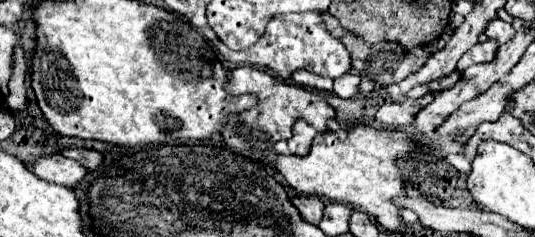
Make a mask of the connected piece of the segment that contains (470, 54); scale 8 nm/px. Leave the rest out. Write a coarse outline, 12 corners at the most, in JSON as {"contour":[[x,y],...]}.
{"contour":[[495,40],[475,44],[461,56],[457,70],[495,60]]}

